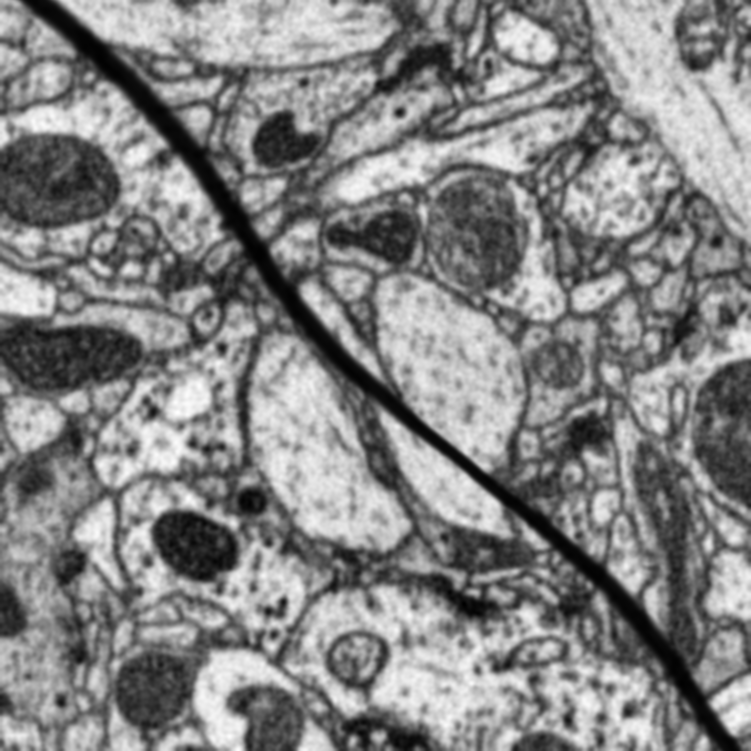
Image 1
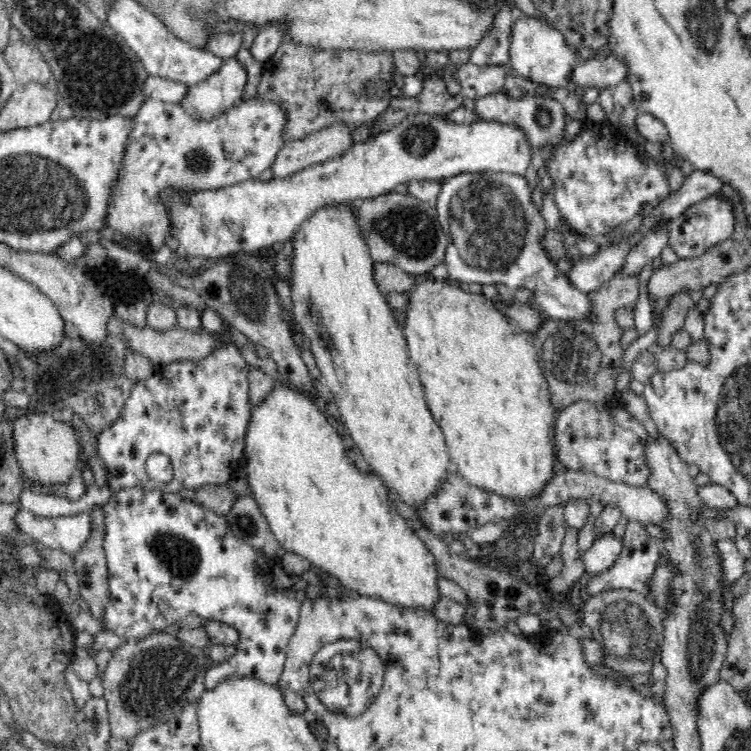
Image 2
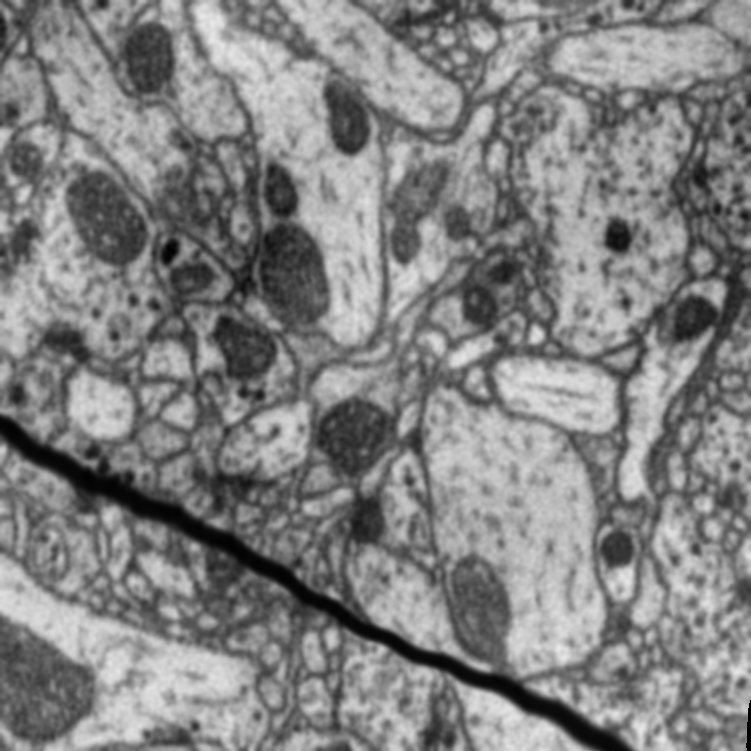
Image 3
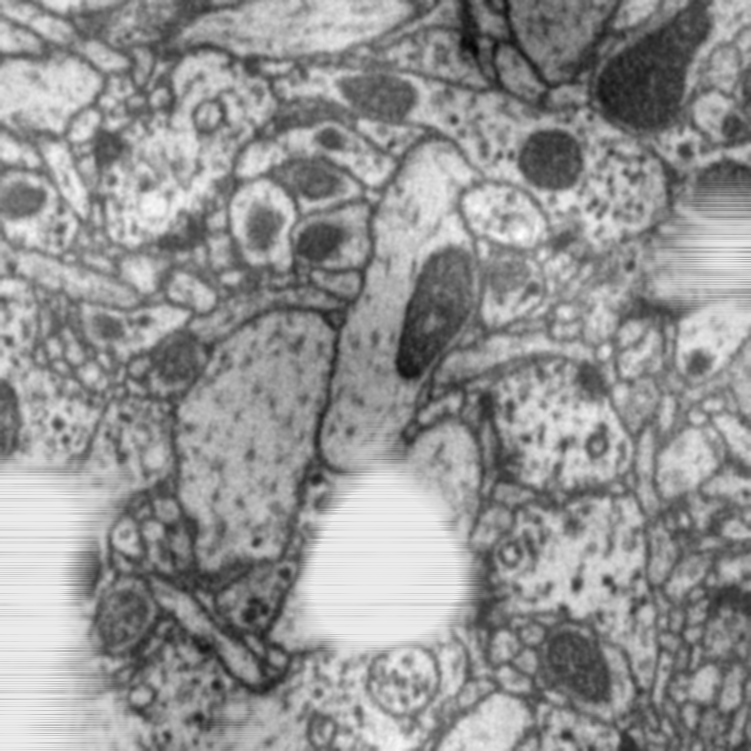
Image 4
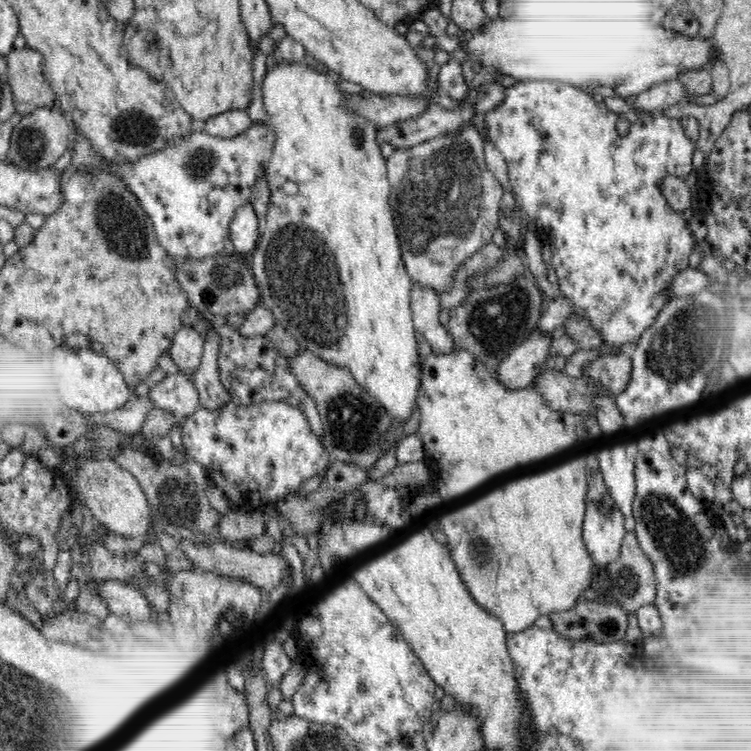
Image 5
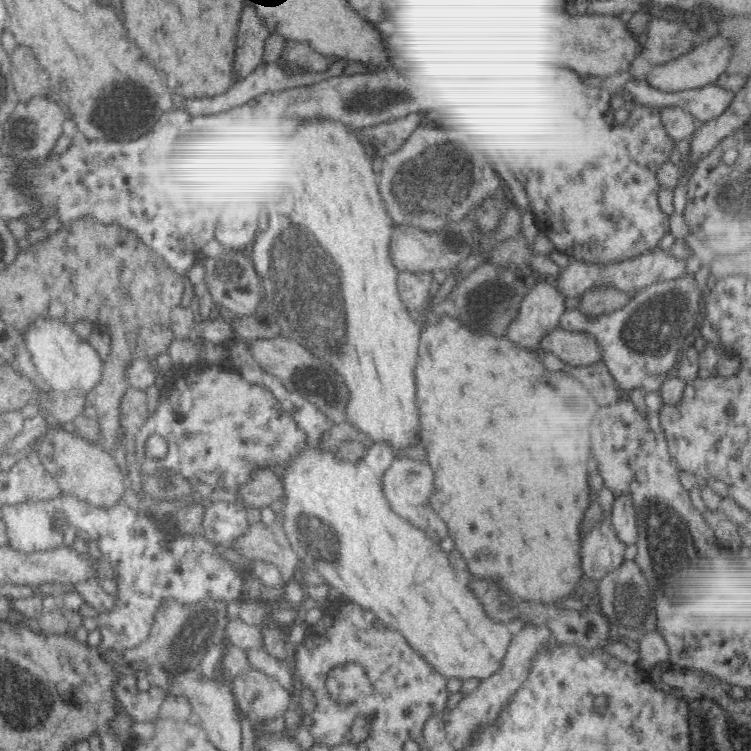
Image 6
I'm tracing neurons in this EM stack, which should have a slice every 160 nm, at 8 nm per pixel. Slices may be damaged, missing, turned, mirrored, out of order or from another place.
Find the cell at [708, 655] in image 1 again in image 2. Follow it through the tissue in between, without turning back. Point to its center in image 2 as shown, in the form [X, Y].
[745, 664]

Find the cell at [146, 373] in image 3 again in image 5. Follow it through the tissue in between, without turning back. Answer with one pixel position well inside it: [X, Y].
[187, 348]

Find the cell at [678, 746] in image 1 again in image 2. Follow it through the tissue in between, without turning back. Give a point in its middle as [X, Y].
[695, 646]

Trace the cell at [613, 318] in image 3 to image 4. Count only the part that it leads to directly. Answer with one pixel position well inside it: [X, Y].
[155, 177]

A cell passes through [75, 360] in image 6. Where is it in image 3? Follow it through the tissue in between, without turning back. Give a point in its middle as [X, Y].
[108, 410]

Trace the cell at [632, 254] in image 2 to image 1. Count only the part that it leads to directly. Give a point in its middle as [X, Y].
[586, 298]

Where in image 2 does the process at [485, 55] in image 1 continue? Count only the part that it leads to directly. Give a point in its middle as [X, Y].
[476, 82]

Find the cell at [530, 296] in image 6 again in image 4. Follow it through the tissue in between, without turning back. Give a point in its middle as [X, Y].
[199, 292]

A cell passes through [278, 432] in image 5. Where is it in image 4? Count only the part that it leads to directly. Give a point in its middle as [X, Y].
[544, 415]

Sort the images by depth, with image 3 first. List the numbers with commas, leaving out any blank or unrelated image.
3, 5, 6, 4, 2, 1

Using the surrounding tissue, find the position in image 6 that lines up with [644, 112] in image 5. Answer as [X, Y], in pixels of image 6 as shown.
[639, 103]

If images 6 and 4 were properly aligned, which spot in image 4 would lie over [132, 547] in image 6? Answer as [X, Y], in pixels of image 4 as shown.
[618, 547]

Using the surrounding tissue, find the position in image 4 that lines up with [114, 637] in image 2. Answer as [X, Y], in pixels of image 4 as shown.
[636, 637]

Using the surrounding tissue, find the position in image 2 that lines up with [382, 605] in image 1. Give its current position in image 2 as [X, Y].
[368, 618]

